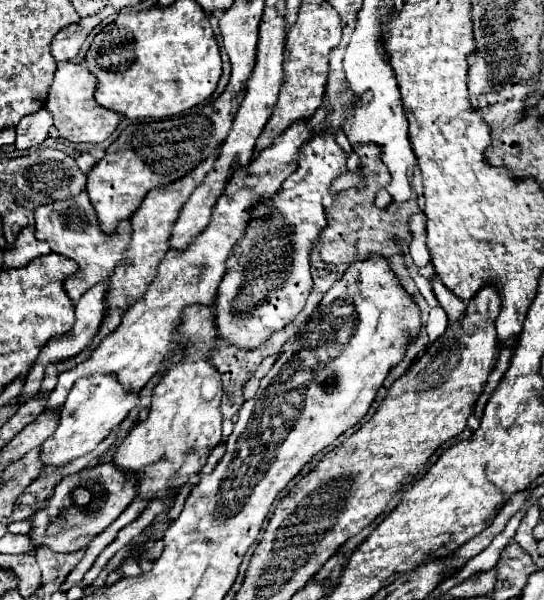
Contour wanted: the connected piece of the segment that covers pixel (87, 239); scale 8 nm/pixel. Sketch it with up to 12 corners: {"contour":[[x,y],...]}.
{"contour":[[87,191],[35,211],[35,237],[77,261],[71,301],[111,277],[131,241],[101,231]]}

